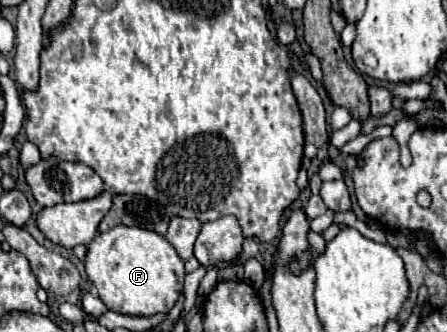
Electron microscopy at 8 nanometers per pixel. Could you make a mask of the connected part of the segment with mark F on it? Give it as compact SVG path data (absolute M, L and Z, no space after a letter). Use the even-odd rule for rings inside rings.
M115 226L99 232L87 246L85 272L109 310L131 316L169 312L183 290L185 278L183 260L175 248L163 236L139 226Z

